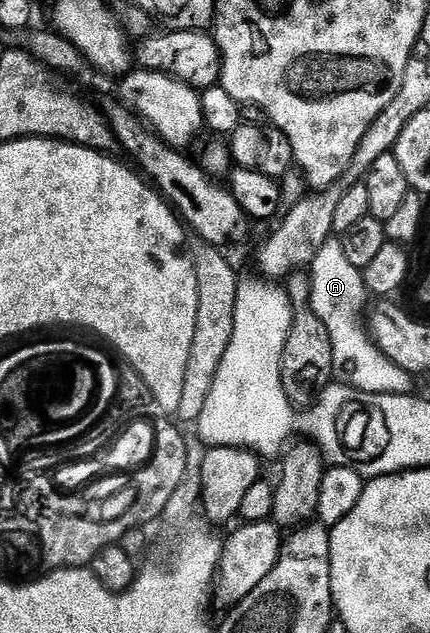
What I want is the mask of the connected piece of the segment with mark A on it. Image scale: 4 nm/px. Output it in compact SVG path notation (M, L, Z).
M331 236L321 246L310 266L310 307L328 329L333 345L333 378L341 385L373 395L409 395L414 388L413 374L406 372L387 358L363 327L362 304L368 290L363 272L344 255L341 238Z

